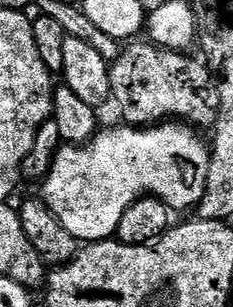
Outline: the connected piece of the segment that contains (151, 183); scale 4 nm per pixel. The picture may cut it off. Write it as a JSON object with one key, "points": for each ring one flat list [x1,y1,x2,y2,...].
{"points":[[170,120,164,124,154,124,138,128,128,124,120,124,114,130,102,129,93,135,84,146,62,145,51,164,51,172,43,183,43,201,49,211,75,236,78,243,104,242,112,239,119,228,119,220,123,220,123,212,131,203,139,198,152,196,166,202,170,211,192,211,198,199,204,195,205,183,208,180,210,147,196,134,194,127]]}

